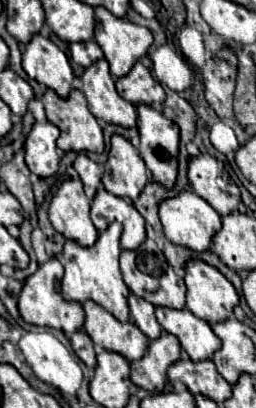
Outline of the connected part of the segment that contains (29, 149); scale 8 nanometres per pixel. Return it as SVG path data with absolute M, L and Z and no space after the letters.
M35 122L25 140L25 162L29 170L41 178L51 176L59 168L59 154L55 140L59 128L51 122Z

